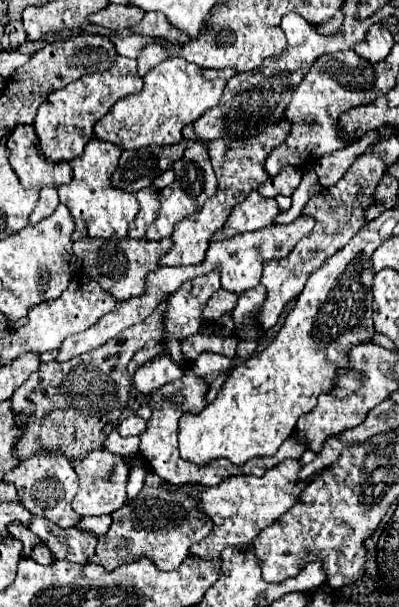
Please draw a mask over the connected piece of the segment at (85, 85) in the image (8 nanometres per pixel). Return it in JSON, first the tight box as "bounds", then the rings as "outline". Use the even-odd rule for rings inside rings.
{"bounds":[34,55,142,163],"outline":[[[118,55],[108,71],[88,73],[72,81],[70,85],[50,93],[48,99],[38,107],[34,119],[34,129],[40,141],[42,155],[48,157],[52,163],[72,161],[72,157],[80,157],[84,145],[92,139],[94,123],[102,119],[118,99],[126,95],[136,95],[136,91],[140,89],[142,89],[142,77],[136,71],[136,59]]]}

